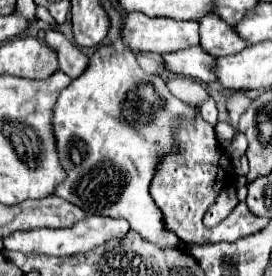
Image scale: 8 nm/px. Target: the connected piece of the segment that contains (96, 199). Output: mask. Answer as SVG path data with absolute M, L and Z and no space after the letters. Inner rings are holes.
M101 46L93 52L89 68L65 88L53 110L53 136L67 178L53 192L55 196L79 208L133 208L133 230L157 248L185 250L185 244L165 232L163 214L149 194L159 154L175 150L173 126L181 112L153 116L163 108L161 98L131 50L123 54L113 46ZM133 92L133 98L131 98Z

